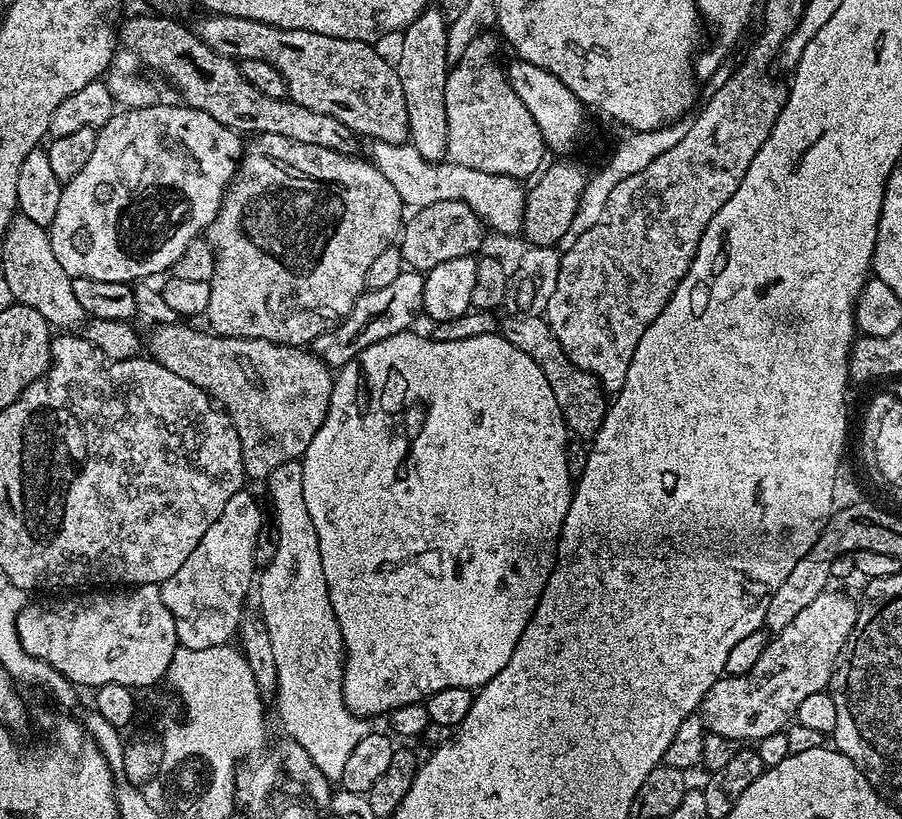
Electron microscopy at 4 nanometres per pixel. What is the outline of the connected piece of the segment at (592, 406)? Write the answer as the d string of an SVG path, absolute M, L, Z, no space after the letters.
M507 314L500 316L498 320L499 333L506 338L511 345L517 346L524 354L530 354L534 362L539 364L546 377L546 382L550 385L550 390L554 393L554 398L558 401L559 409L562 410L564 424L569 431L576 435L593 439L597 430L604 421L604 416L608 409L608 398L605 389L596 376L589 372L582 371L565 351L561 348L553 331L545 317L539 316L519 316Z

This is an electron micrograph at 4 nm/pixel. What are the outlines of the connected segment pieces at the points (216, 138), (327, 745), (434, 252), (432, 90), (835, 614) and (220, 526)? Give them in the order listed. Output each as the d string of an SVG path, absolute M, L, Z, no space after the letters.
M157 102L145 108L117 111L116 115L110 118L110 122L106 122L103 128L97 131L94 154L90 154L86 166L64 184L62 202L58 202L58 214L54 214L54 222L50 225L54 258L62 262L62 270L66 270L68 276L94 278L98 282L122 282L123 284L147 281L152 278L148 276L156 276L159 272L167 273L171 270L178 262L178 258L182 258L182 254L186 254L188 247L195 240L201 239L202 234L207 233L208 227L214 222L238 171L238 165L242 159L242 140L232 129L222 126L222 122L210 118L210 114L197 108L177 104Z
M291 460L282 466L271 469L267 473L268 476L268 492L272 495L272 508L276 511L276 528L275 535L278 537L276 541L276 553L274 554L274 562L270 562L268 567L263 569L258 576L258 592L260 588L260 600L264 603L264 613L262 619L266 630L270 634L270 646L274 650L274 666L276 667L276 691L274 699L276 699L276 708L280 711L280 716L284 719L284 728L289 732L291 739L295 743L301 744L306 750L306 754L310 754L310 758L314 762L314 766L318 766L318 770L322 770L322 774L329 782L339 782L342 778L342 770L346 768L346 758L350 758L350 750L354 750L354 746L358 746L358 742L362 742L362 738L366 738L370 731L369 721L362 716L355 716L346 706L344 695L342 694L342 682L344 681L344 639L340 633L340 627L336 621L336 615L332 609L332 603L328 597L328 587L326 586L326 578L322 574L322 554L318 554L318 534L314 530L314 522L310 522L310 510L306 510L306 498L302 498L302 463L300 460Z
M451 200L450 202L434 202L430 206L419 209L412 221L405 223L402 235L398 240L400 253L409 269L427 274L438 262L450 262L450 258L476 256L484 244L486 225L466 202Z
M439 7L425 8L413 24L403 29L403 55L395 65L402 90L406 94L410 143L418 150L418 154L433 162L443 161L449 155L450 118L446 104L446 82L450 71L446 62L449 25L445 13Z
M827 590L819 594L810 606L804 607L795 615L791 623L781 632L775 633L762 650L762 658L750 666L750 670L741 676L719 677L699 701L698 715L704 722L705 729L714 734L722 734L722 738L730 738L737 742L757 742L775 732L783 732L793 723L798 706L810 698L810 694L825 691L832 683L832 671L836 669L836 659L844 649L844 643L856 625L858 604L840 592Z
M241 490L238 494L234 494L234 498L230 498L230 502L226 502L226 510L222 510L214 526L210 526L210 530L202 534L202 542L194 546L190 558L186 558L181 568L174 574L170 574L170 578L166 578L163 584L159 585L162 602L166 602L166 610L170 610L174 618L179 647L206 650L210 646L227 645L231 641L228 639L231 636L233 639L237 635L242 624L240 614L244 610L244 599L247 598L248 591L251 588L253 591L254 588L254 569L256 568L254 546L261 531L260 508L248 490Z

